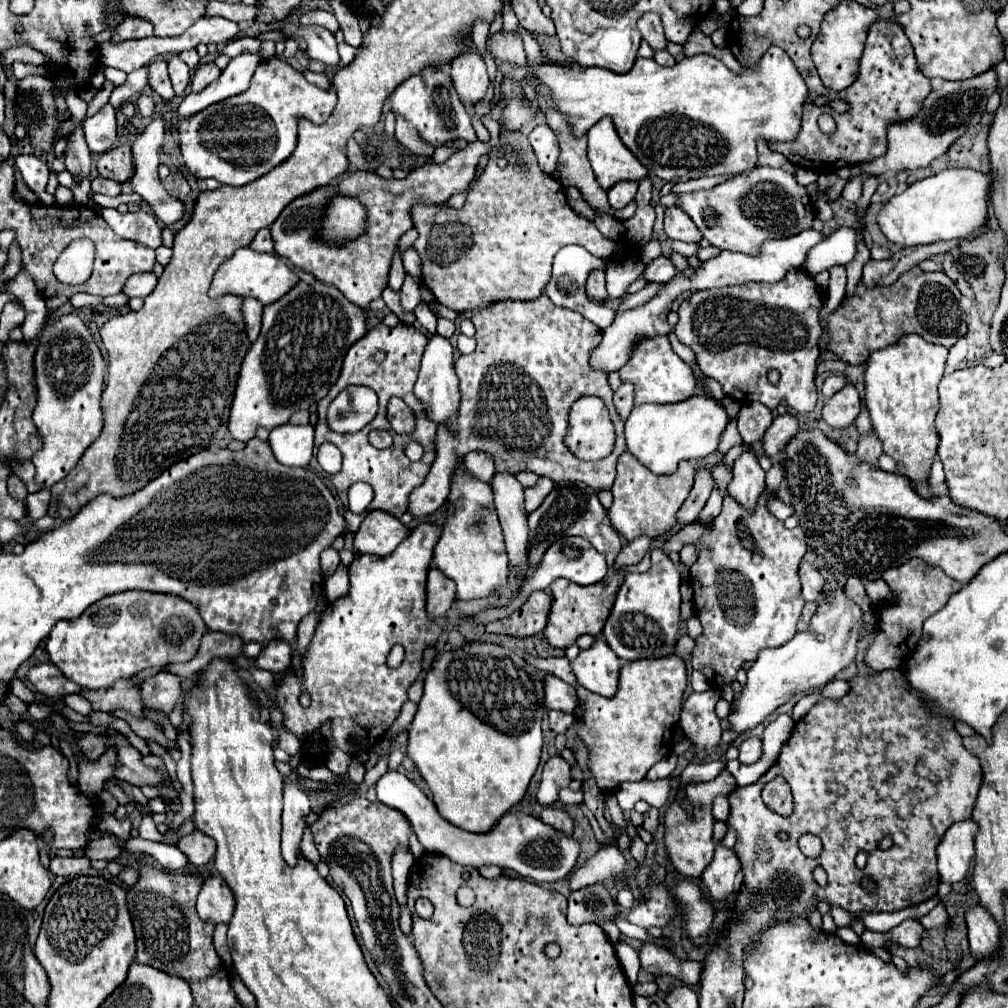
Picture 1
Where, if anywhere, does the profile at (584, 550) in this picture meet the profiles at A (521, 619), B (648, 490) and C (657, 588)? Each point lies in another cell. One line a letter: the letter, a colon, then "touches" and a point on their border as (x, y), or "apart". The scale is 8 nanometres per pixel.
A: touches (517, 609)
B: apart
C: apart

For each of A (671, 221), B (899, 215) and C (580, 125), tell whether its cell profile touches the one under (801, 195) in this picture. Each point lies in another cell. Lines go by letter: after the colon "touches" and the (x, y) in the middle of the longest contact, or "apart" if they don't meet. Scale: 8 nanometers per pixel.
A: touches (691, 219)
B: apart
C: touches (744, 171)

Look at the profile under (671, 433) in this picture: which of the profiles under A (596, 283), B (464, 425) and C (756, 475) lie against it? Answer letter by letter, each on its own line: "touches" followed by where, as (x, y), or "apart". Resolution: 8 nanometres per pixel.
A: apart
B: touches (624, 436)
C: apart

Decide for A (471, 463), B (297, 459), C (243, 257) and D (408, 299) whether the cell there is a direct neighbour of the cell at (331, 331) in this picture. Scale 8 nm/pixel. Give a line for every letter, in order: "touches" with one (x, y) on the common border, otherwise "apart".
A: apart
B: touches (278, 425)
C: touches (283, 295)
D: apart

